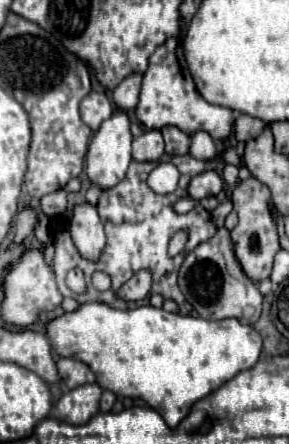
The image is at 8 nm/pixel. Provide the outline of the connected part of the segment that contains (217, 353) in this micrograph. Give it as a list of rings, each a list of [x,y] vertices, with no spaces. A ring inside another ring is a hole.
[[[92,302],[92,304],[82,304],[78,312],[66,312],[62,314],[60,318],[52,320],[48,324],[48,338],[52,340],[52,344],[56,346],[56,352],[60,356],[70,356],[70,358],[76,358],[76,360],[82,360],[84,364],[88,364],[92,368],[92,372],[96,374],[98,378],[98,384],[102,386],[102,390],[110,390],[118,396],[128,396],[128,398],[142,398],[144,402],[148,402],[150,408],[154,408],[170,428],[176,428],[192,410],[192,406],[210,396],[214,390],[218,390],[224,382],[232,380],[240,370],[248,370],[252,368],[258,360],[260,360],[260,352],[262,352],[262,338],[260,334],[252,328],[252,326],[246,326],[246,324],[240,324],[238,320],[234,318],[226,318],[226,320],[218,320],[218,322],[212,322],[212,320],[204,320],[204,318],[192,318],[192,316],[180,316],[180,314],[170,314],[170,312],[164,312],[162,308],[154,308],[154,306],[140,306],[140,308],[134,308],[134,310],[114,310],[106,304],[98,304],[98,302]]]

